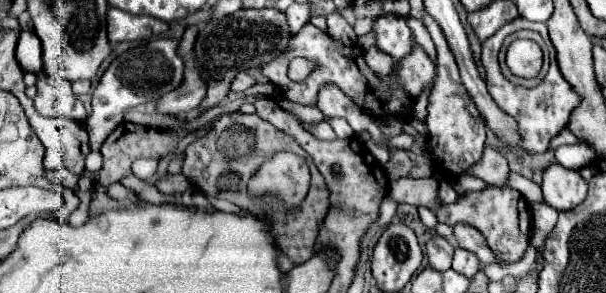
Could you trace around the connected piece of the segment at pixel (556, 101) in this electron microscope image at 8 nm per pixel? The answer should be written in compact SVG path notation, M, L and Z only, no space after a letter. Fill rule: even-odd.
M515 18L513 22L509 22L507 26L499 28L491 38L487 38L483 42L483 52L481 52L481 62L485 66L485 72L487 72L487 90L489 94L493 96L493 100L497 102L497 106L501 110L505 110L509 116L513 116L519 124L519 134L521 134L521 146L527 150L527 152L533 152L533 154L543 154L547 150L547 144L553 136L557 136L565 126L567 126L567 120L573 112L573 108L579 106L581 102L581 96L571 88L567 86L567 80L563 78L559 66L557 66L557 58L555 58L555 48L551 46L549 42L549 36L547 36L547 26L541 24L541 22L529 22L525 18ZM519 30L535 30L539 32L547 44L549 44L549 52L551 52L551 68L549 68L549 74L545 76L545 80L535 86L535 88L523 88L523 86L515 86L511 84L509 80L505 80L505 76L501 74L499 70L499 64L497 64L497 54L499 54L499 48L505 40L505 36L513 34L513 32L519 32Z

